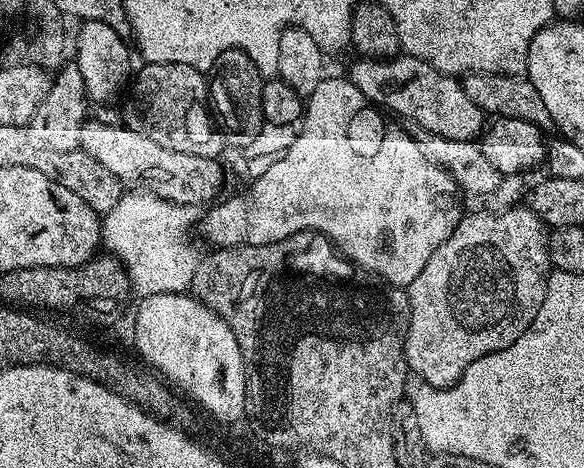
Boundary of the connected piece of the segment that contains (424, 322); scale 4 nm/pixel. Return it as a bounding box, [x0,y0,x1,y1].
[406,206,548,388]

